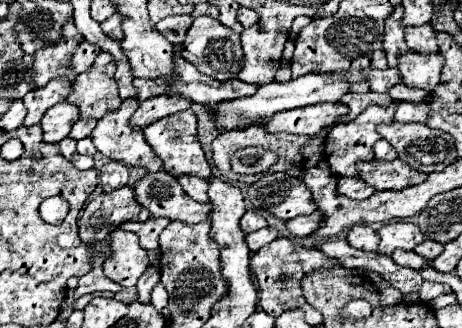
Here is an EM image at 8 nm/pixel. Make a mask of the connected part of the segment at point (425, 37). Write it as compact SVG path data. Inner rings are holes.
M422 24L420 28L406 28L406 44L412 52L420 52L420 54L438 52L436 34L430 24Z

